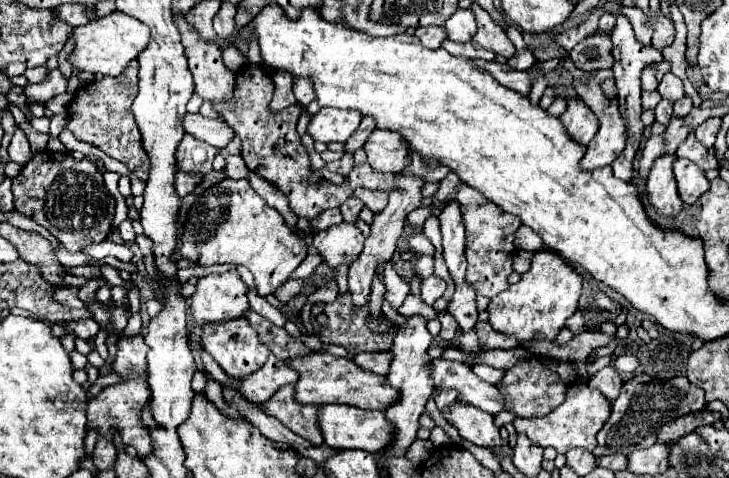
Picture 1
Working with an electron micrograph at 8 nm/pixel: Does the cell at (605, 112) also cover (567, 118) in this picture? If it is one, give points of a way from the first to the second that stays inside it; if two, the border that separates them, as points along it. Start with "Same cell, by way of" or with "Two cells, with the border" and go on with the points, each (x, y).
Two cells, with the border (581, 99), (594, 112), (599, 122), (598, 133), (590, 140), (586, 147)

